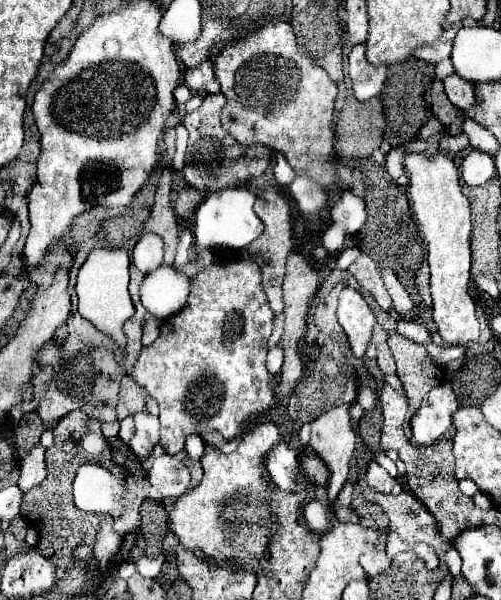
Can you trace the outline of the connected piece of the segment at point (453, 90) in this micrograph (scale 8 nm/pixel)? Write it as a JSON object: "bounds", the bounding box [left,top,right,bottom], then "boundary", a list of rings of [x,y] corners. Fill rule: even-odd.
{"bounds":[444,73,476,111],"boundary":[[[456,73],[444,79],[444,89],[446,89],[446,95],[452,101],[452,105],[456,105],[462,111],[470,109],[474,105],[474,101],[476,101],[474,85],[470,81],[460,79]]]}

